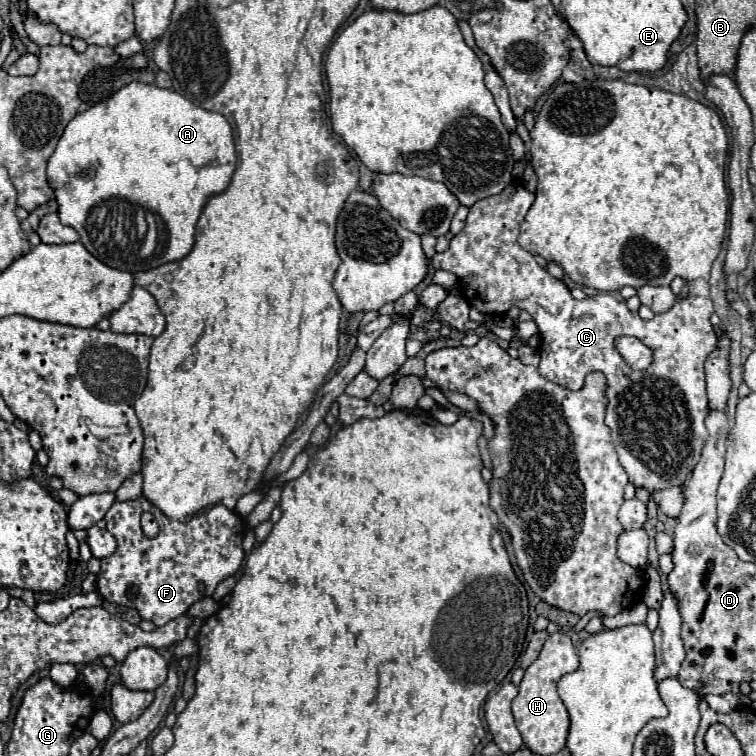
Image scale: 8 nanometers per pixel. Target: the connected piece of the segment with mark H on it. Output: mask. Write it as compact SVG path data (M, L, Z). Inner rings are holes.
M562 631L550 635L538 655L538 659L526 669L524 679L518 687L518 695L512 701L512 715L516 717L516 727L532 753L538 755L554 755L566 745L568 737L568 711L562 703L562 699L556 693L556 683L562 675L572 673L578 669L578 653L576 647L572 645L570 637Z

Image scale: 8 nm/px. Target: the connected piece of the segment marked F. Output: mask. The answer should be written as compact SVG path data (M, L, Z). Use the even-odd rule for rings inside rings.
M138 497L124 503L116 501L104 521L108 531L116 537L118 549L114 555L102 559L96 583L98 593L106 601L138 609L142 619L148 619L158 627L184 615L202 595L212 595L216 585L234 575L244 559L244 521L224 505L214 505L188 523L180 523L168 519L146 497ZM144 511L152 513L160 525L160 533L154 539L144 537L140 529L140 515ZM198 583L206 585L204 593L198 591Z

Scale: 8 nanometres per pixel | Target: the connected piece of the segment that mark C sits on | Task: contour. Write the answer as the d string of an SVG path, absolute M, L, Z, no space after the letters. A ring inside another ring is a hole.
M520 181L510 183L510 185L508 185L502 193L498 193L498 195L492 195L492 197L486 197L486 199L476 201L476 203L470 207L470 213L468 213L468 219L466 219L464 229L462 229L458 235L452 237L448 251L436 253L436 255L432 257L432 261L430 261L432 267L434 267L434 269L444 269L444 271L454 273L454 275L458 277L458 283L460 283L460 293L464 295L464 299L468 301L468 305L470 305L472 309L480 311L480 313L486 313L486 315L504 315L504 313L508 313L512 307L518 307L518 309L528 311L528 313L534 317L534 323L538 325L538 331L540 331L540 347L538 347L540 365L538 365L538 371L540 371L540 375L542 375L544 379L556 383L556 385L562 385L562 387L566 387L566 389L580 389L582 383L584 383L584 377L586 377L588 373L592 373L592 371L602 371L602 373L606 375L606 379L608 379L608 389L606 389L606 393L608 393L608 399L610 399L608 411L606 411L606 425L612 429L612 441L614 441L618 459L620 459L622 467L626 469L626 473L628 473L628 477L630 477L630 483L634 483L636 487L646 487L646 489L650 489L650 491L658 491L658 489L682 485L684 479L686 479L686 475L696 467L696 463L698 463L698 459L700 459L700 451L702 451L702 447L704 447L704 443L706 443L706 439L708 439L708 431L706 431L706 427L704 427L704 417L706 417L706 413L708 413L708 397L706 397L706 381L704 381L704 359L706 359L708 353L716 347L716 333L714 333L714 327L712 327L712 323L710 323L710 315L714 313L712 301L710 301L708 297L684 297L684 299L680 299L668 313L658 313L658 315L654 315L654 319L650 319L650 321L644 321L636 311L630 311L630 309L626 307L626 303L620 301L620 299L618 299L616 295L612 295L612 293L598 293L598 295L594 295L594 297L586 297L584 301L576 301L576 299L570 295L570 289L566 287L566 283L554 279L546 269L542 269L542 267L536 263L534 255L528 253L528 251L524 251L524 249L518 245L518 241L516 241L516 239L518 239L518 233L520 233L520 231L518 231L518 225L520 225L520 221L524 219L524 215L528 213L528 209L532 207L532 203L534 203L534 193L530 193L530 191L524 187L524 183L520 183ZM618 335L634 335L634 337L638 337L642 343L646 343L646 345L654 351L654 361L652 361L652 365L650 365L646 371L634 371L634 369L630 369L630 367L624 363L624 359L620 357L620 353L614 349L614 339L616 339Z

